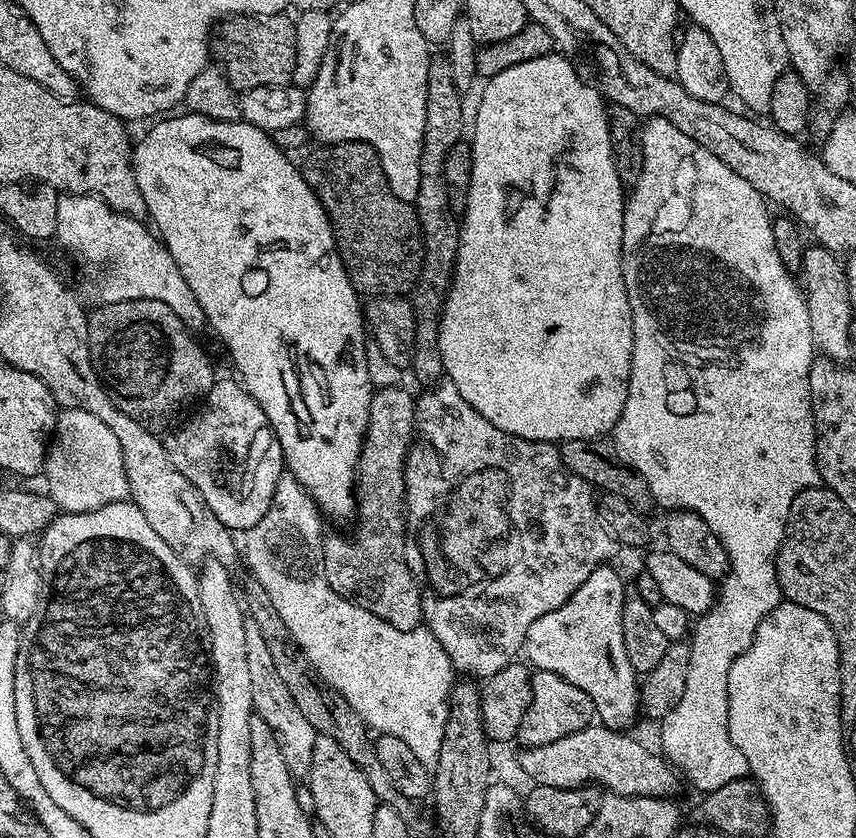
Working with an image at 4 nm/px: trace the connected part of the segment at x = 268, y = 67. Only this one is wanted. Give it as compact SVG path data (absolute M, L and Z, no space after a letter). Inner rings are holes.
M291 15L233 16L223 24L225 25L217 40L215 37L211 41L210 52L233 88L247 90L254 86L282 86L292 83L296 25Z

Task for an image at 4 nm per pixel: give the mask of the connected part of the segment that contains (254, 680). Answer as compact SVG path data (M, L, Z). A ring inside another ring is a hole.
M245 619L246 626L246 666L250 669L250 683L254 693L254 712L261 716L274 730L274 738L278 738L278 746L282 746L282 759L286 762L286 770L294 778L306 778L310 774L310 762L314 758L314 738L316 731L310 722L306 722L302 710L294 706L294 698L290 698L290 690L278 678L278 669L270 659L270 650L266 650L266 641L258 631L258 625L250 619Z

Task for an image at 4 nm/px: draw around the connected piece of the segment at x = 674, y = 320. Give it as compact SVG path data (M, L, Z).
M650 116L643 121L640 133L644 155L642 174L627 193L622 226L622 274L626 282L634 330L632 369L626 406L614 429L617 444L615 447L621 448L621 452L618 452L619 459L629 468L633 468L650 486L650 494L659 507L661 504L664 510L683 510L699 514L706 522L706 526L710 526L712 533L720 539L728 555L728 574L719 581L716 602L710 611L695 621L690 632L690 670L686 674L686 690L658 724L661 744L659 747L663 755L679 769L683 777L685 774L700 794L707 794L726 786L726 782L742 780L749 775L748 763L742 750L738 750L738 746L734 746L730 738L726 678L730 674L730 666L734 666L734 658L741 656L750 646L762 618L766 618L770 610L774 610L782 603L776 577L776 555L784 541L790 506L803 488L814 488L821 483L821 465L816 455L816 428L812 424L812 399L808 385L810 366L814 359L814 345L810 334L810 314L806 298L797 277L786 270L778 256L772 229L773 217L768 216L769 205L765 197L760 196L758 190L754 190L754 186L746 182L746 178L738 178L738 174L734 174L734 170L730 170L730 166L726 166L722 158L710 154L706 146L698 146L694 138L682 134L682 130L674 126L674 122L661 116Z

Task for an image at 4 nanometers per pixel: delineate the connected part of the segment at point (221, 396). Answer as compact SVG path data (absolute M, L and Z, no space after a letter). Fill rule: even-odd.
M217 379L212 389L204 395L199 405L200 413L190 417L172 437L167 437L166 447L170 462L174 462L179 472L186 474L218 522L225 524L229 530L247 530L262 522L274 498L274 486L278 486L278 478L285 475L286 469L282 446L262 406L244 389L239 379L231 379Z

